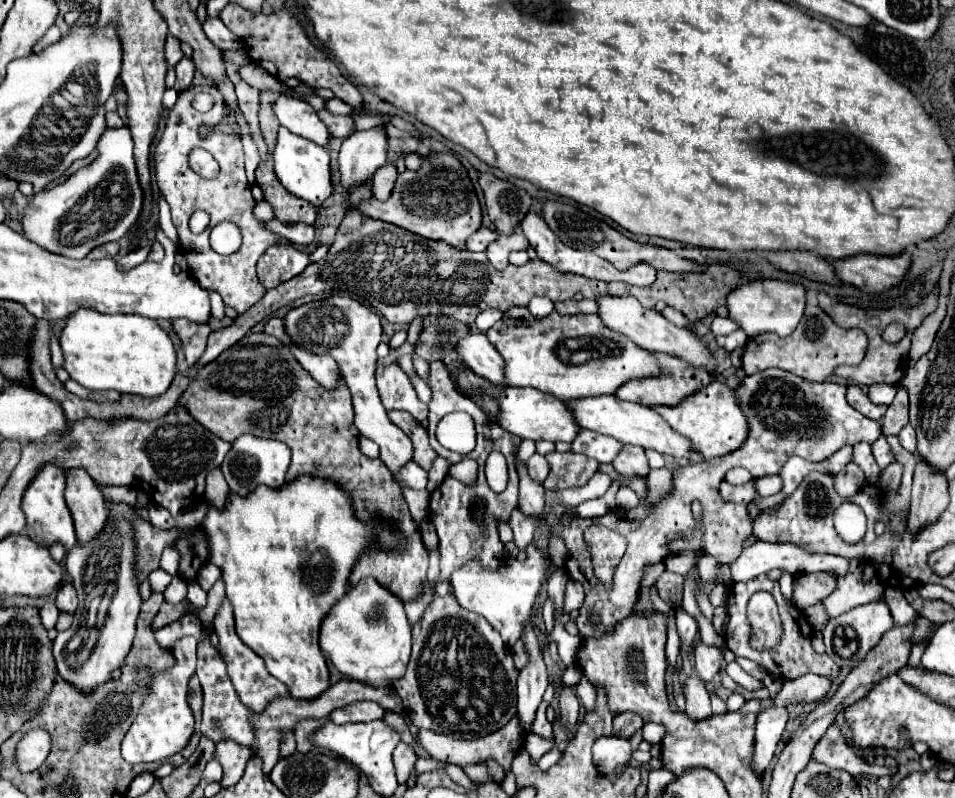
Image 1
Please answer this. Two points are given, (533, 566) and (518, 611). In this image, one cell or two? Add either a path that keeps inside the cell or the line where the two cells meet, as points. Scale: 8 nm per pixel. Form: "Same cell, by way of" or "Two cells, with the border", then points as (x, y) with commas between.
Same cell, by way of (520, 587)

